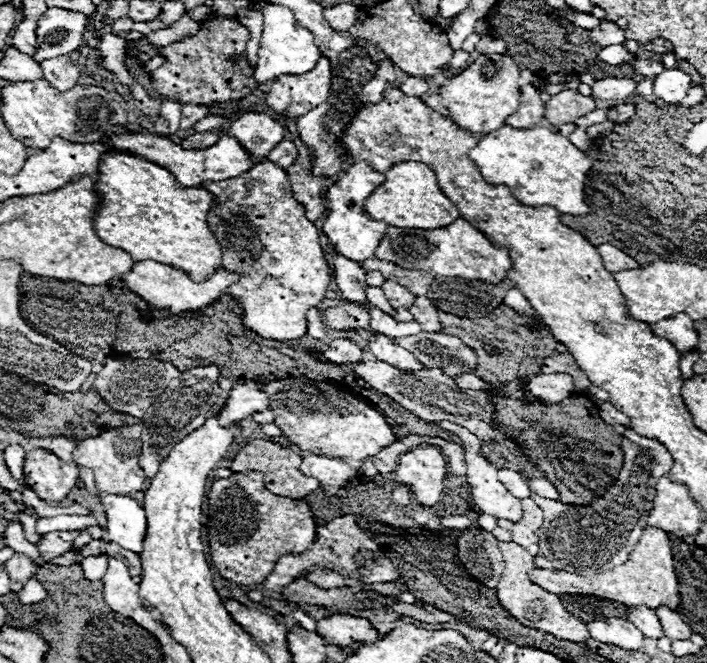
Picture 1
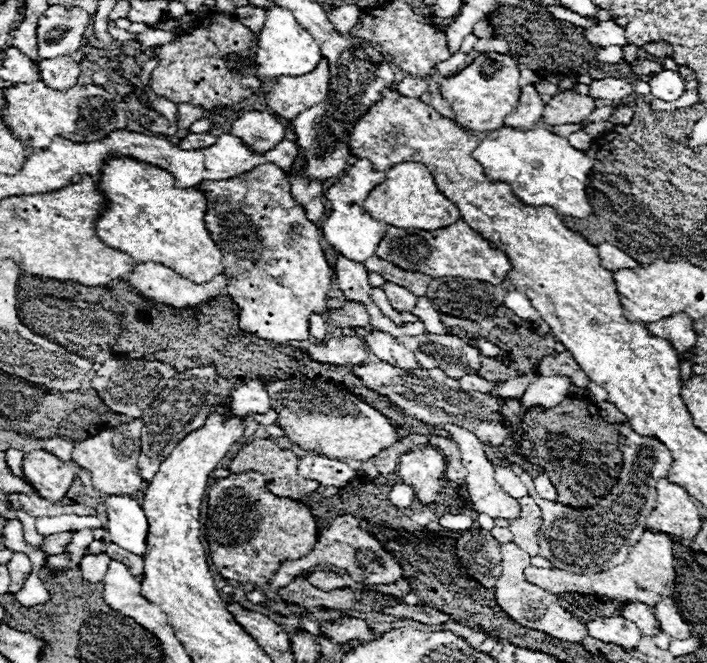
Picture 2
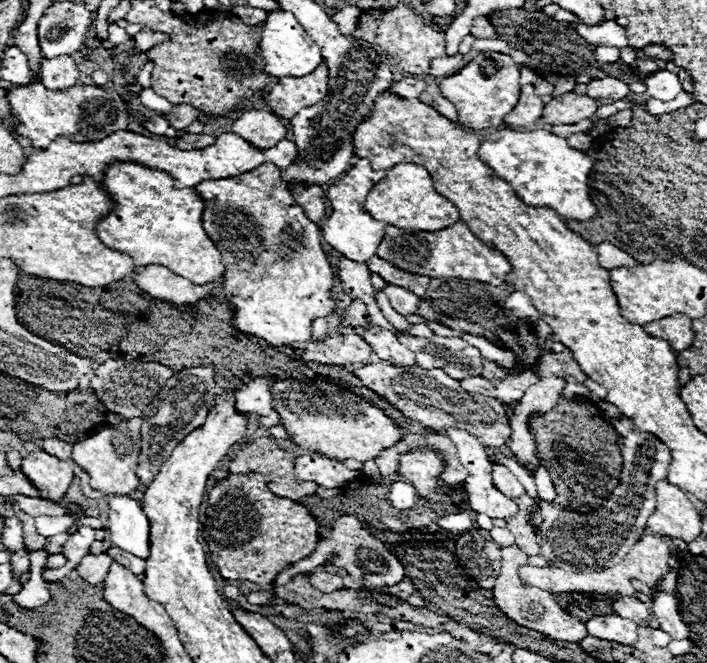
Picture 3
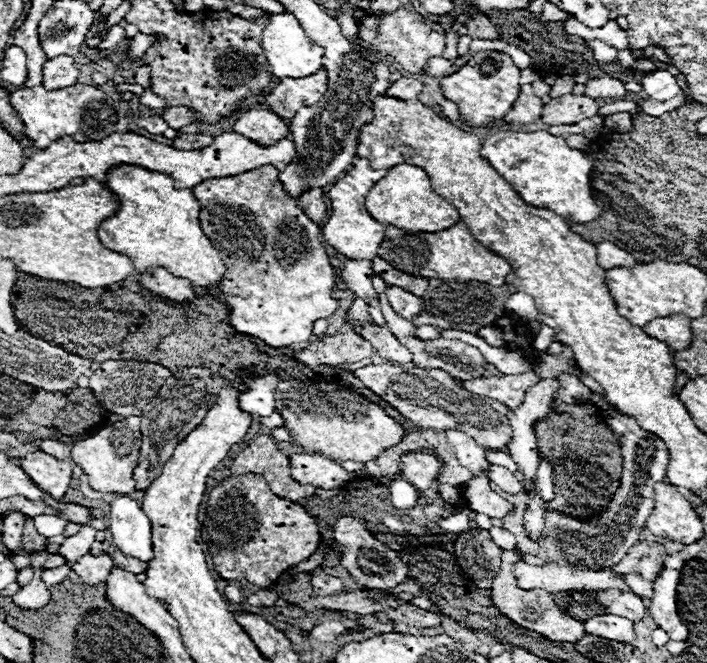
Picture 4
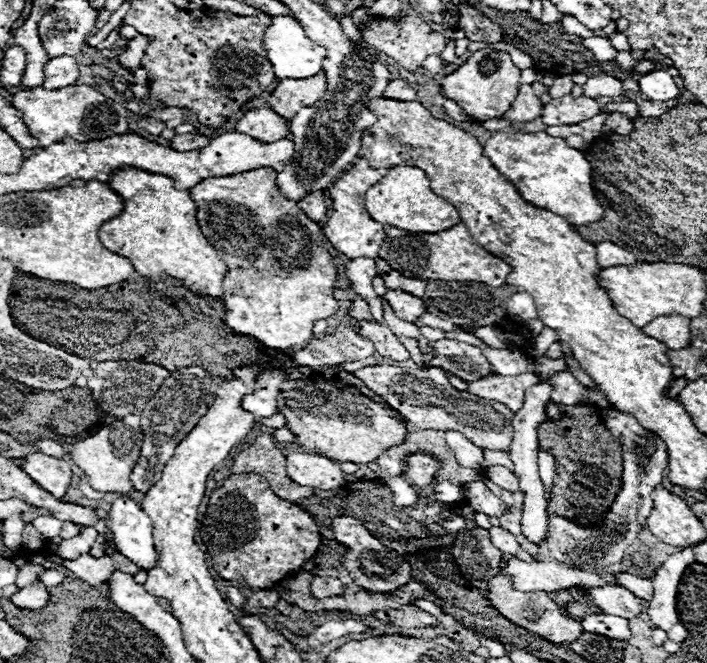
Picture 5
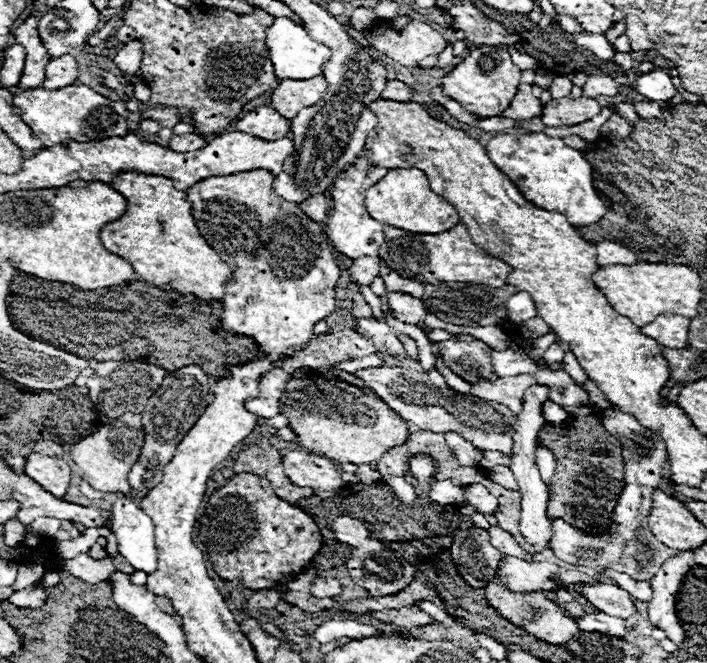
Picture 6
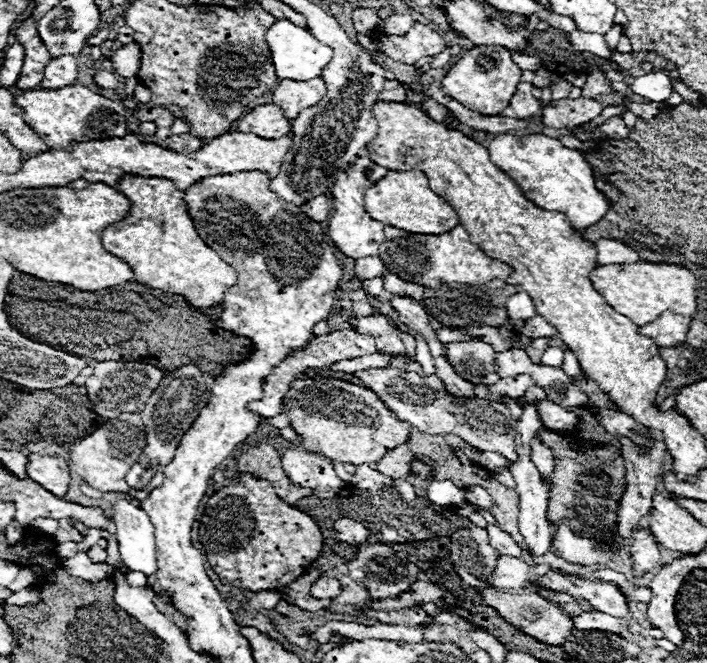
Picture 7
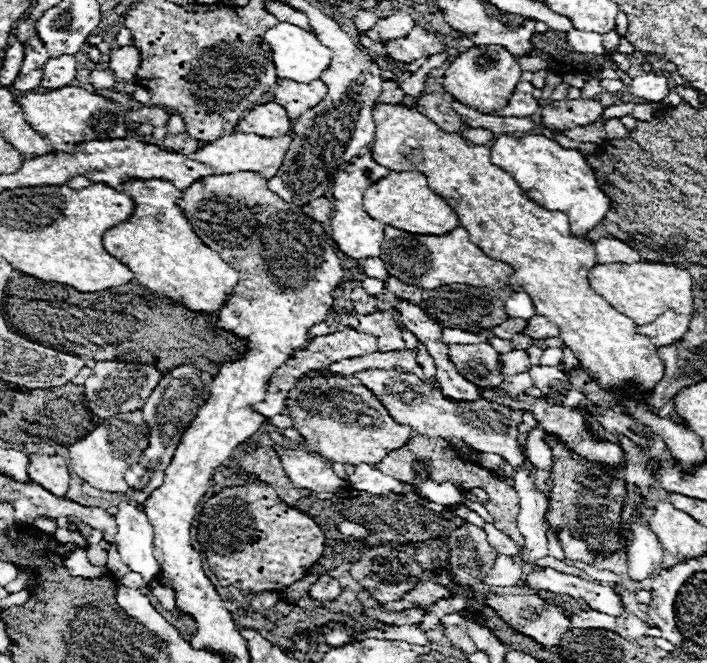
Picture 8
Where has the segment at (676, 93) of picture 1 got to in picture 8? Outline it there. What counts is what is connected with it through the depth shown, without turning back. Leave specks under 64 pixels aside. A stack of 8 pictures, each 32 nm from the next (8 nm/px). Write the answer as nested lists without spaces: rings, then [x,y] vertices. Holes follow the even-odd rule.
[[[648,72],[648,74],[632,78],[628,84],[628,92],[648,102],[660,102],[670,90],[664,76],[656,76],[654,72]]]

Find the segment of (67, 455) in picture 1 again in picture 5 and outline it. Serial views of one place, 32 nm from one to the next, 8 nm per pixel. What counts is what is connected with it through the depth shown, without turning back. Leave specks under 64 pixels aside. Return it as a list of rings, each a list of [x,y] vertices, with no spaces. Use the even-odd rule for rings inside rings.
[[[37,440],[34,444],[34,450],[48,454],[48,456],[54,456],[54,458],[65,458],[68,455],[64,443],[53,440]]]

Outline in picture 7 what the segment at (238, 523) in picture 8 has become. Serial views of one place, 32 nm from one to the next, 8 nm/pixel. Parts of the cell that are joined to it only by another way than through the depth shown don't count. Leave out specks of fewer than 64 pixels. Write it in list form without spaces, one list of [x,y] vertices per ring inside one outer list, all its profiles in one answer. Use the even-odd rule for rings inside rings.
[[[242,474],[240,482],[218,490],[204,508],[200,544],[222,584],[240,582],[242,590],[274,590],[292,584],[320,556],[324,536],[318,524],[280,500],[270,482]]]

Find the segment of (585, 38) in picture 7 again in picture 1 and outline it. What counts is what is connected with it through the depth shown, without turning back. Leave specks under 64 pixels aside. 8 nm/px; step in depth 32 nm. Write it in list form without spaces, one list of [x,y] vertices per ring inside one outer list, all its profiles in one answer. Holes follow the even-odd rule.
[[[620,44],[602,48],[602,50],[598,52],[598,58],[600,58],[602,62],[606,62],[606,64],[612,64],[612,66],[618,66],[618,64],[622,64],[622,62],[628,62],[628,64],[634,62],[634,58],[632,58],[632,56],[626,52],[626,48],[620,46]]]

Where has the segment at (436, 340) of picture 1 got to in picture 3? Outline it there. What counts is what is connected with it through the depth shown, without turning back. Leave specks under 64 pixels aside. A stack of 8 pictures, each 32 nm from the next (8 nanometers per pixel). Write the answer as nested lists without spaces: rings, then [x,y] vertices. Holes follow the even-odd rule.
[[[400,336],[398,340],[414,352],[420,368],[442,368],[454,380],[482,374],[482,354],[460,338]]]

